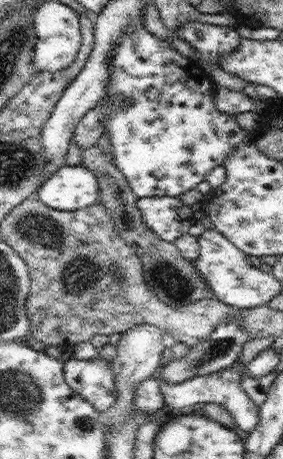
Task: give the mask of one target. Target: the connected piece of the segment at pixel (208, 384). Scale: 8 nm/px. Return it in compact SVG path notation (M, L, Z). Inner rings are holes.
M237 365L221 369L214 374L193 377L192 379L175 384L160 380L159 388L161 389L161 393L164 394L166 408L171 408L171 410L175 410L179 414L191 413L194 410L194 404L198 402L205 405L213 403L223 406L227 412L231 413L233 421L237 426L237 432L241 430L241 434L243 435L253 431L259 423L259 406L251 400L250 396L247 396L245 389L241 387L241 369Z

